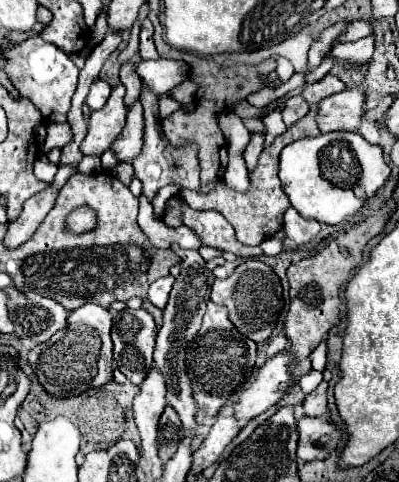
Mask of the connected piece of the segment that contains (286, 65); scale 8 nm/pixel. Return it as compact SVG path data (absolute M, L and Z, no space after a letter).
M271 55L269 59L273 59L275 63L277 63L277 73L279 73L279 77L281 77L281 81L287 81L291 75L293 75L293 65L291 65L291 61L287 61L285 57L281 57L281 55Z

